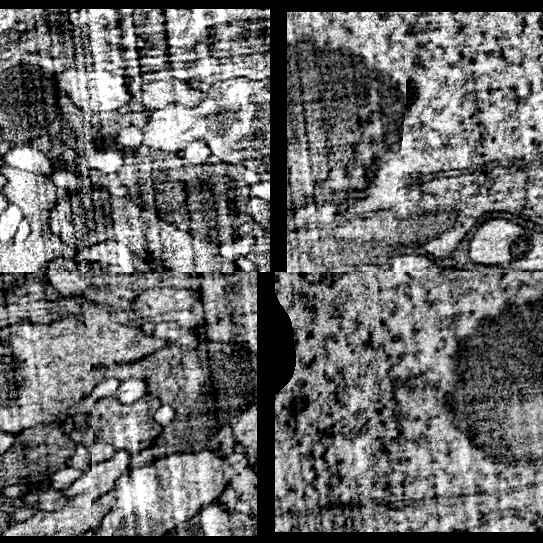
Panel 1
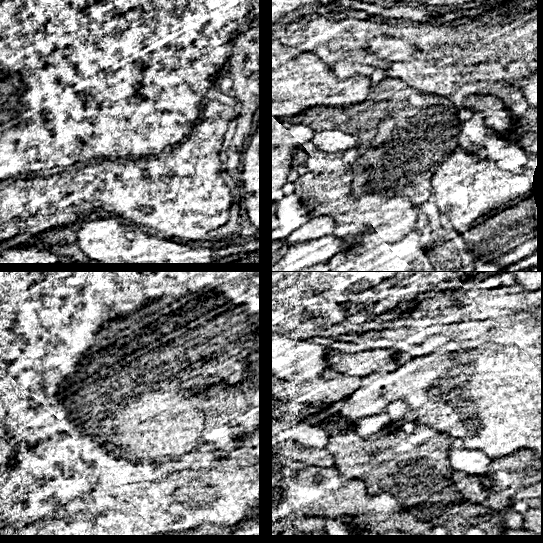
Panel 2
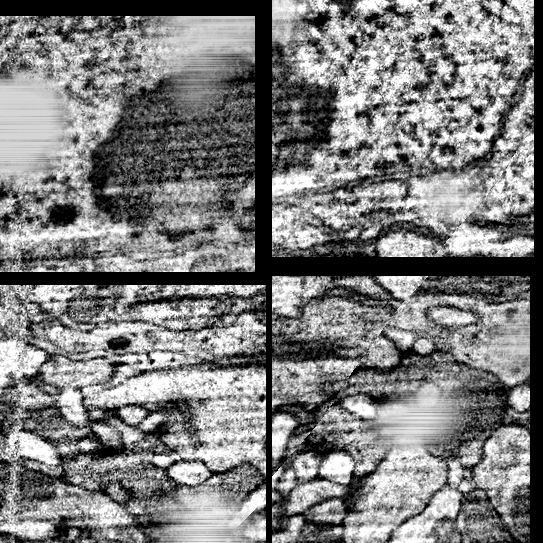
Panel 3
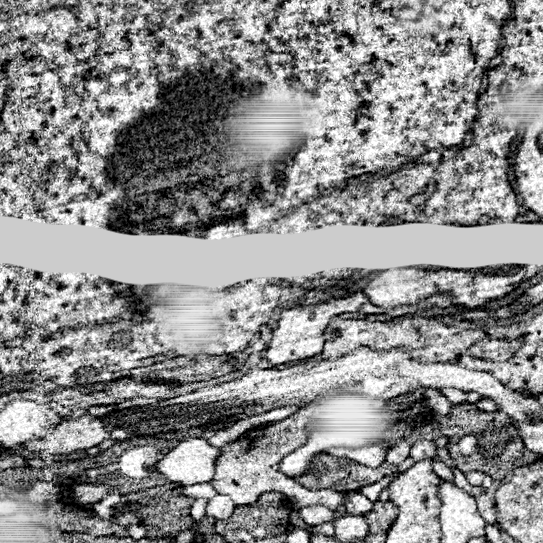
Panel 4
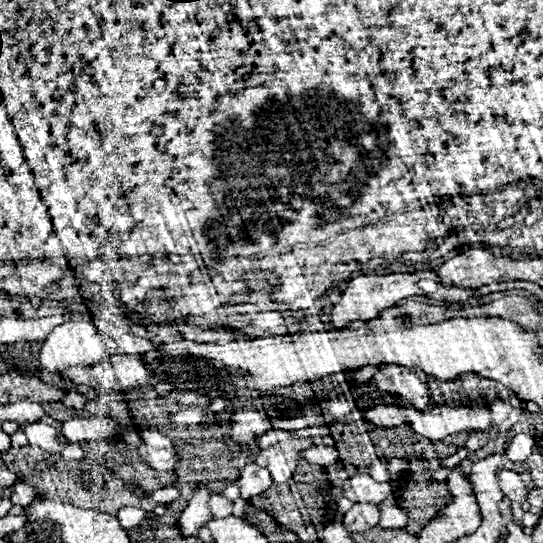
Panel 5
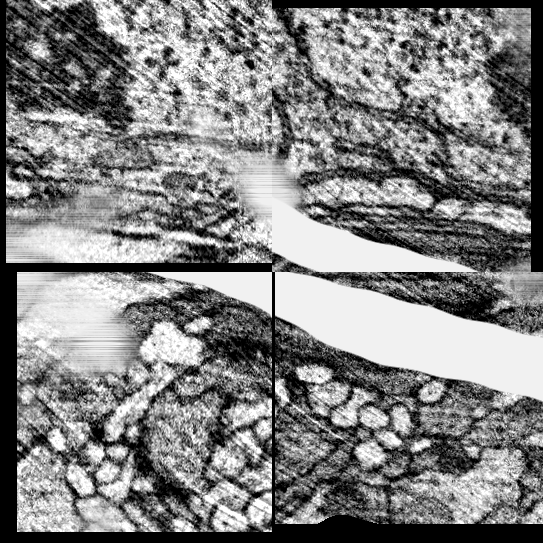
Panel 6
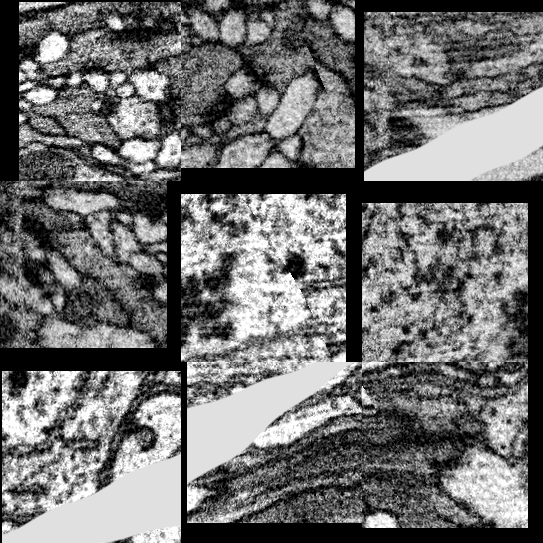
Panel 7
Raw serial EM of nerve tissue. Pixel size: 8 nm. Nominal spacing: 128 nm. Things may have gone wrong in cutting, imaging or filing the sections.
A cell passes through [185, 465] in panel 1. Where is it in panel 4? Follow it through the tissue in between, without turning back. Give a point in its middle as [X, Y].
[414, 540]

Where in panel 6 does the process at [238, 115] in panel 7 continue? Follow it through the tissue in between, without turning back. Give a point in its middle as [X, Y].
[108, 471]

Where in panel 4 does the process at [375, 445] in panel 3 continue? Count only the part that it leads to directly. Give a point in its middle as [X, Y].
[325, 472]

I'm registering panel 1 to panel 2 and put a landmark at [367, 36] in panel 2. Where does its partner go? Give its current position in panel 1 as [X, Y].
[176, 278]

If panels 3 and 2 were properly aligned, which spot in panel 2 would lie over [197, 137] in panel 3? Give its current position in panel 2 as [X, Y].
[169, 363]

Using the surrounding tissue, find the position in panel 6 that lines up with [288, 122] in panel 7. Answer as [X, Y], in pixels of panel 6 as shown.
[82, 484]

